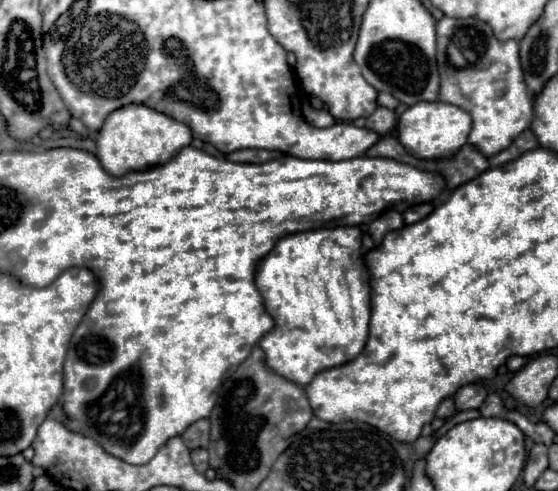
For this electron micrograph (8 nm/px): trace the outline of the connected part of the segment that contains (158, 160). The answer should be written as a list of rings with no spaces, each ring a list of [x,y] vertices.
[[[128,104],[114,110],[104,126],[98,132],[96,140],[96,156],[106,172],[112,176],[124,176],[130,170],[146,170],[150,166],[158,166],[168,162],[178,150],[192,142],[192,130],[176,122],[174,118],[144,106],[144,104]]]

